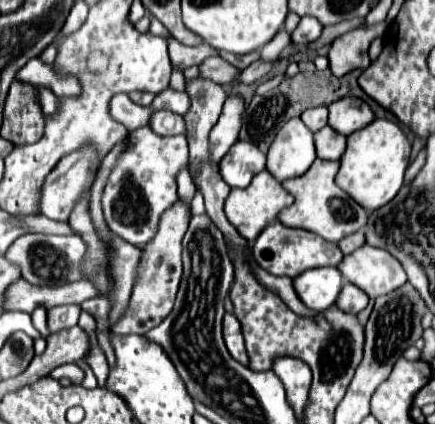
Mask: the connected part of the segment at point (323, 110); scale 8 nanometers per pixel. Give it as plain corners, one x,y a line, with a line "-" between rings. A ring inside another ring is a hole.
310,107
302,113
300,117
304,121
304,125
312,131
318,131
322,127
326,127
328,123
328,107

